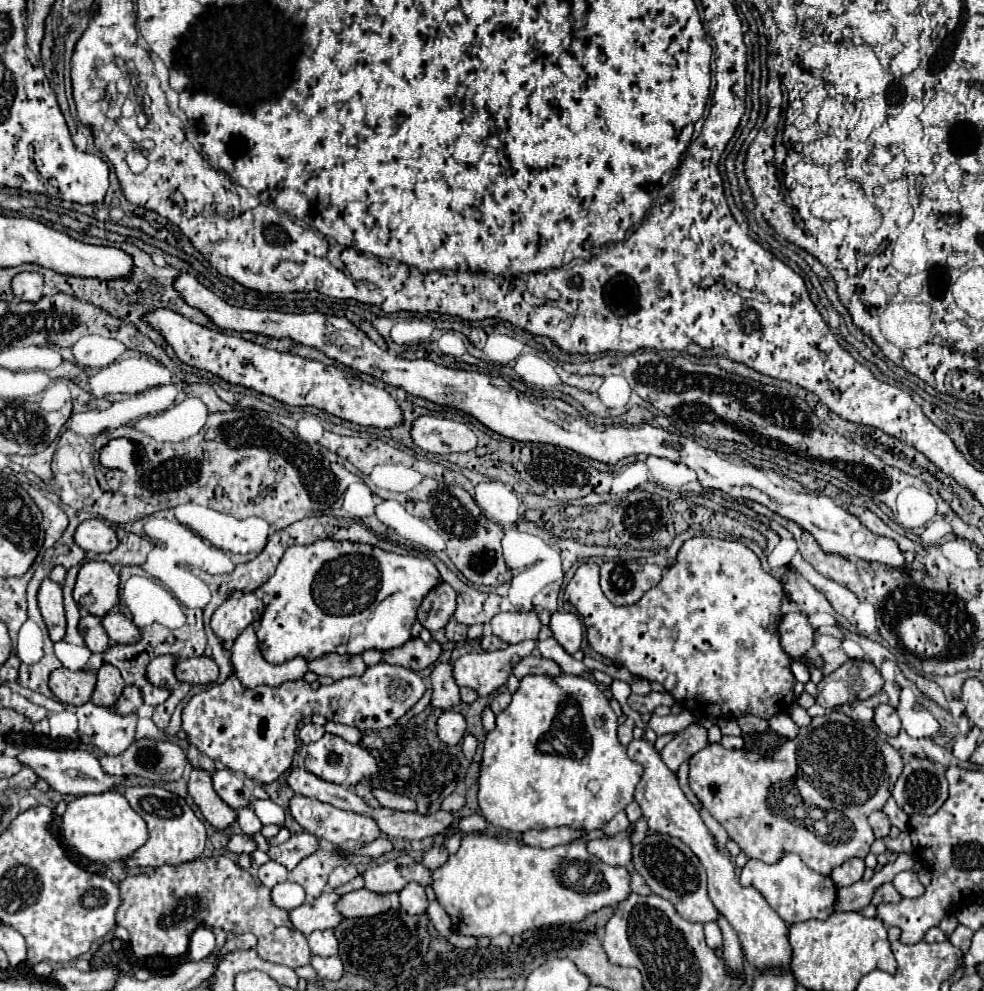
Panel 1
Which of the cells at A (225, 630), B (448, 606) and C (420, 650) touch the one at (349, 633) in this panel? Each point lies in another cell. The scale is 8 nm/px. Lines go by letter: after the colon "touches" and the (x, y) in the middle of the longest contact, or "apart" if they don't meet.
A: touches (263, 607)
B: touches (425, 596)
C: touches (396, 647)

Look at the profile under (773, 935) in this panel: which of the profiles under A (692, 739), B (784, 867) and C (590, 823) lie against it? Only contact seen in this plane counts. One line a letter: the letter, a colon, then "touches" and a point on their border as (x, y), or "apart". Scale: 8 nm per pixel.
A: touches (665, 764)
B: touches (763, 899)
C: touches (643, 770)

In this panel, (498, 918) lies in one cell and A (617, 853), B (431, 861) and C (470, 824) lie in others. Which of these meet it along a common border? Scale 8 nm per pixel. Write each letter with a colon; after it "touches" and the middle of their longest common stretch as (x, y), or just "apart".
A: touches (600, 859)
B: touches (440, 865)
C: touches (474, 832)

